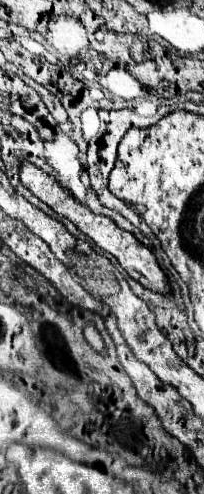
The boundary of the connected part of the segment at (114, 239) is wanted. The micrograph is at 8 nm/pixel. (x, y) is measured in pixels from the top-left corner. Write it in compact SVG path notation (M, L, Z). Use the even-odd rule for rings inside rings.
M25 161L25 165L23 165L21 181L23 181L23 185L25 185L33 195L37 195L43 203L47 203L59 217L69 219L69 221L71 221L83 235L87 235L97 247L101 247L101 249L105 249L107 253L111 253L113 257L117 257L117 261L119 261L121 267L129 273L129 277L141 281L147 289L153 289L153 291L169 291L165 273L163 273L161 267L157 265L155 255L153 255L141 241L137 241L137 237L135 237L133 233L117 227L115 221L111 221L109 217L93 213L89 207L85 207L83 203L79 203L55 177L51 177L51 175L47 175L45 171L37 169L37 167L31 165L29 161Z

